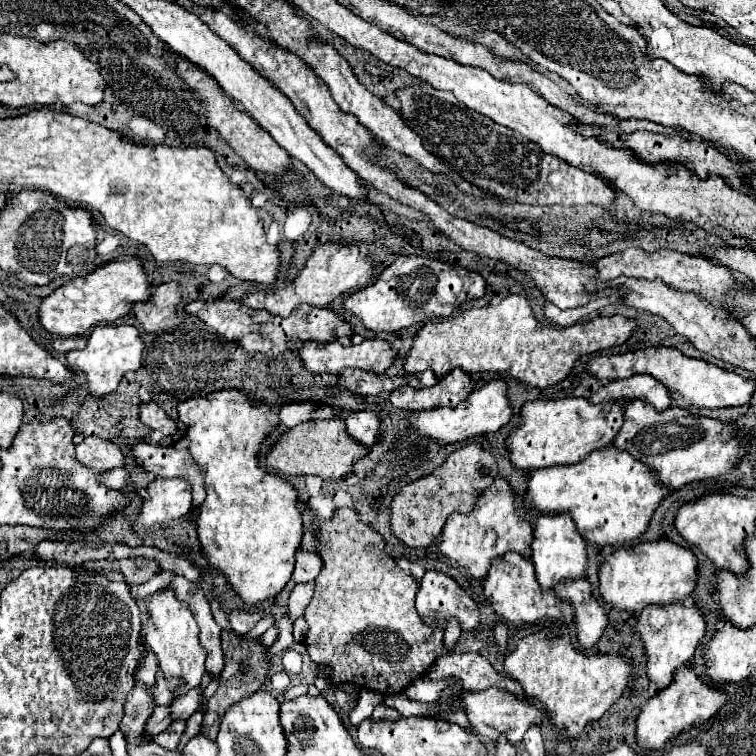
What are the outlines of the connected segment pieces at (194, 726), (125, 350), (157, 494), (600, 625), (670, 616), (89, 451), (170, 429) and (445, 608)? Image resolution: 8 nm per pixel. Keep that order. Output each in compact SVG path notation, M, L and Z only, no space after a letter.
M197 709L187 721L185 721L185 733L183 733L183 737L181 737L178 747L176 748L177 752L182 752L185 745L187 745L187 741L191 739L191 737L195 737L197 733L199 733L199 725L201 725L201 719L203 719L203 709Z
M99 325L89 335L85 349L69 351L65 355L65 363L67 363L67 367L71 367L74 375L85 376L89 395L95 399L101 399L117 389L121 377L127 371L137 371L141 367L143 349L145 349L145 345L135 327L131 327L131 325Z
M155 479L147 487L137 523L151 527L185 517L191 511L191 485L183 479Z
M587 579L561 581L559 585L555 585L553 591L561 601L569 603L575 611L573 621L577 627L579 645L593 647L603 635L603 629L607 625L607 615L591 595L591 585L587 583Z
M651 605L645 609L645 615L639 615L639 621L635 625L635 633L639 635L645 655L647 655L647 679L655 683L659 689L665 689L671 683L673 673L691 659L695 653L695 647L699 645L703 633L705 633L705 619L703 613L697 607L685 607L685 605Z
M85 437L79 445L75 445L75 457L79 463L97 471L107 471L125 465L123 451L111 441L99 437Z
M141 403L139 419L143 425L147 425L149 429L155 429L155 431L161 431L163 435L173 435L177 429L175 421L171 421L167 417L167 413L161 407L157 407L155 403Z
M427 571L419 581L415 607L429 627L445 625L449 619L457 619L461 631L469 633L479 625L479 609L471 595L451 577L437 571Z

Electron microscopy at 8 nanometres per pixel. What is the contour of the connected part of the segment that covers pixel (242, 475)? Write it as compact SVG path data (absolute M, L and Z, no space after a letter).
M223 389L209 397L195 397L179 403L179 421L185 423L189 453L197 465L205 467L207 499L199 507L197 539L207 561L231 583L233 591L247 607L255 607L273 599L291 579L295 565L295 551L301 543L303 523L297 511L297 491L281 477L265 473L257 465L257 451L265 435L279 423L279 405L255 403L239 389Z

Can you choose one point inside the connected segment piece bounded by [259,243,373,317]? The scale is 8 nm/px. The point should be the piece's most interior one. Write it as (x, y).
(332, 269)

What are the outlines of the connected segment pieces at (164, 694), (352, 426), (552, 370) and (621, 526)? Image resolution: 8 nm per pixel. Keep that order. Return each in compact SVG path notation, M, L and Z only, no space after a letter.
M157 679L157 685L151 689L151 697L153 697L153 703L155 705L169 705L175 695L173 695L173 689L181 683L181 679Z
M359 411L347 417L349 435L353 435L357 441L363 441L365 447L371 447L375 443L379 433L377 429L379 429L379 417L373 411Z
M509 295L499 305L469 309L451 319L423 325L413 337L413 347L405 357L403 369L405 373L431 369L437 379L441 379L451 369L459 367L469 375L507 373L523 385L549 387L563 381L581 355L623 345L635 329L635 321L623 315L595 317L569 327L543 325L533 317L525 297Z
M615 447L599 449L591 455L587 455L583 461L575 465L555 465L547 469L535 469L527 477L527 491L525 491L525 507L535 509L543 515L557 515L557 513L569 513L575 521L575 527L579 535L593 543L593 545L611 545L611 547L623 547L629 541L637 539L647 531L649 519L657 505L663 499L663 485L655 475L651 475L651 469L631 457L627 451L617 451Z

